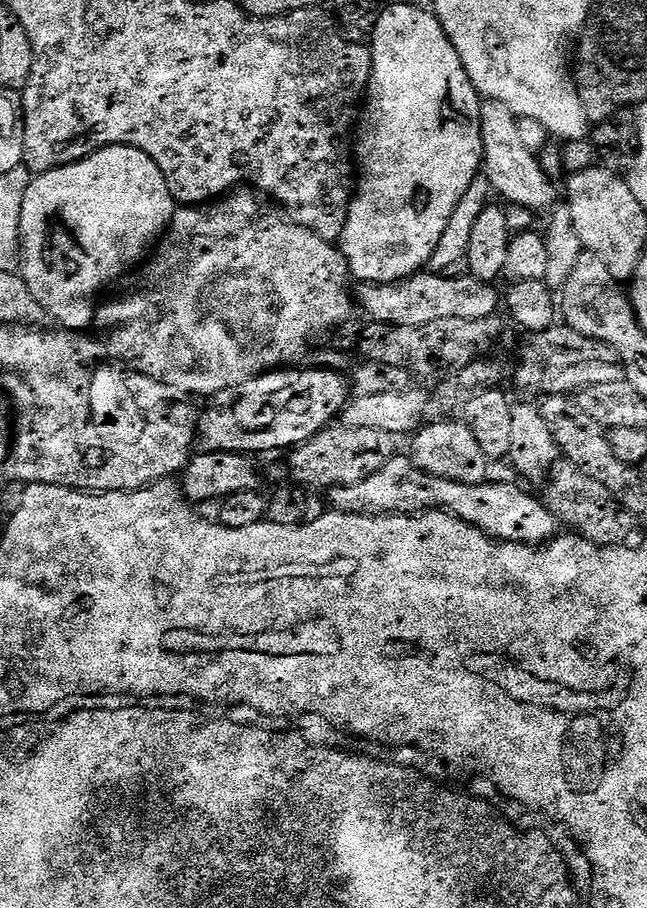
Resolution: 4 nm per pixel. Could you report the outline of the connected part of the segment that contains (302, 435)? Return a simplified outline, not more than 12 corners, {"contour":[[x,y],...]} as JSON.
{"contour":[[273,370],[211,397],[205,452],[276,452],[341,415],[348,380]]}

